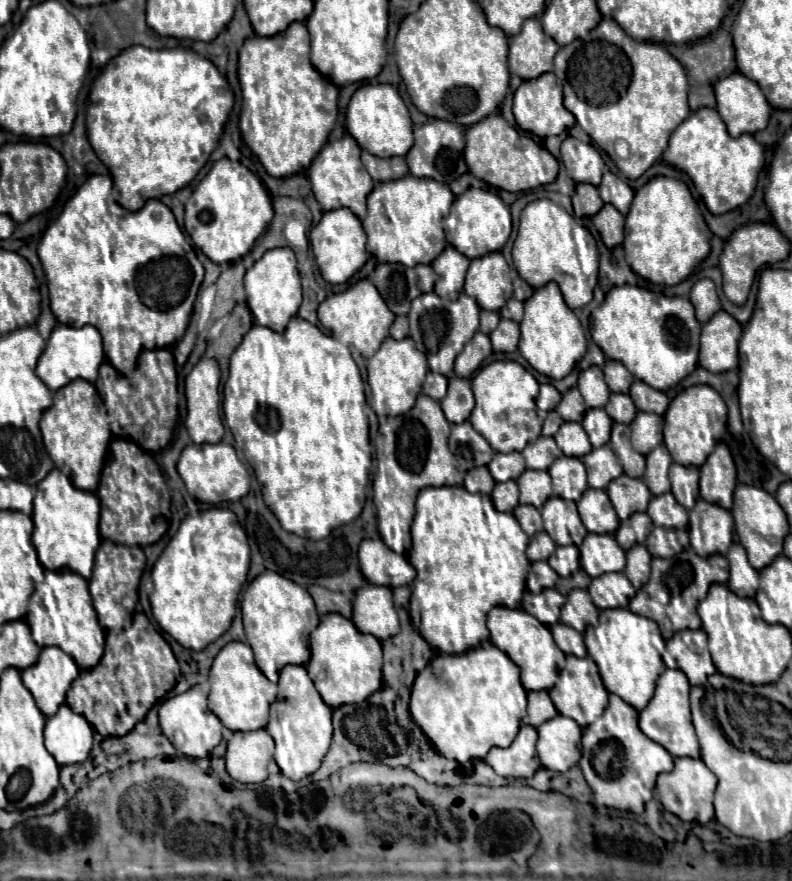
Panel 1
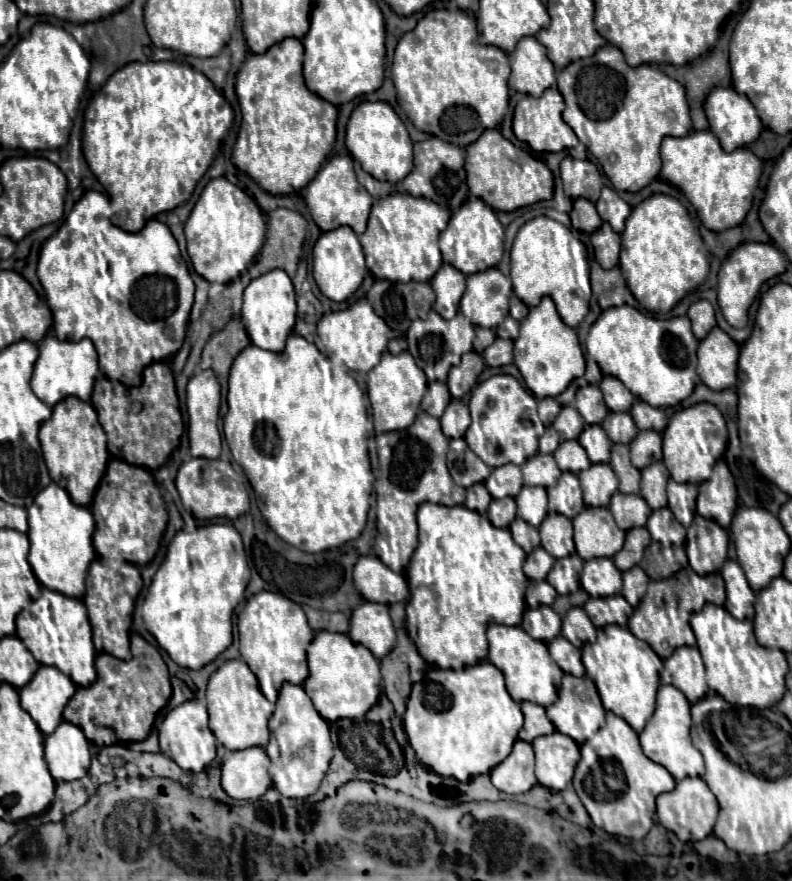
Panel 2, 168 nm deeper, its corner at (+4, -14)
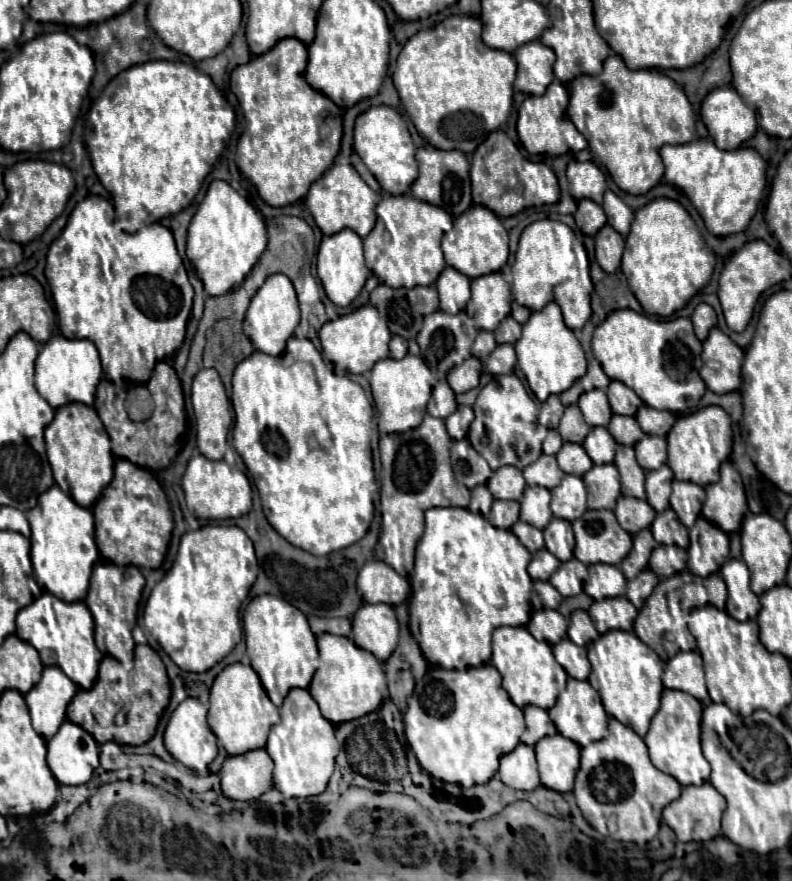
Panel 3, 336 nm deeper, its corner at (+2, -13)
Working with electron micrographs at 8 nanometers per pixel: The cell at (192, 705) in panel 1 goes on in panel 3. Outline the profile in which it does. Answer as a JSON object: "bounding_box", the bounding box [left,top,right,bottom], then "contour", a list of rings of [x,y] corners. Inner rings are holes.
{"bounding_box":[164,697,218,773],"contour":[[[188,697],[174,709],[174,713],[166,725],[166,731],[164,731],[164,745],[166,745],[168,753],[176,761],[180,761],[184,767],[198,771],[198,773],[206,773],[208,765],[214,761],[214,757],[218,753],[216,735],[208,727],[206,713],[208,713],[208,709],[198,699]]]}

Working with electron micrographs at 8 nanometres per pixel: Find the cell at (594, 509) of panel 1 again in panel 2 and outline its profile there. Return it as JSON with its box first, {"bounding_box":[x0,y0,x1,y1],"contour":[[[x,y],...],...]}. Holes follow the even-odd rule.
{"bounding_box":[574,506,624,558],"contour":[[[586,506],[574,520],[574,544],[576,544],[576,552],[580,554],[580,558],[612,558],[616,554],[616,550],[620,550],[620,546],[624,546],[624,532],[616,526],[612,514],[608,508],[594,508],[594,506]]]}

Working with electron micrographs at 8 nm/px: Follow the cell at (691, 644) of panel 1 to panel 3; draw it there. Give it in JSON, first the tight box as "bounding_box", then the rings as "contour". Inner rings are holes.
{"bounding_box":[662,651,708,701],"contour":[[[682,651],[674,655],[664,669],[662,683],[666,689],[676,689],[694,695],[696,699],[704,701],[708,697],[706,681],[704,681],[704,667],[702,657],[698,651]]]}

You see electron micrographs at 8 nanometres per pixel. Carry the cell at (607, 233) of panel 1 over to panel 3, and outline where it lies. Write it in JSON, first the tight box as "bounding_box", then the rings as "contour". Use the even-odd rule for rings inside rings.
{"bounding_box":[594,225,624,273],"contour":[[[604,225],[598,235],[594,237],[596,245],[596,261],[606,273],[614,273],[620,267],[622,251],[624,251],[624,237],[610,229],[610,225]]]}

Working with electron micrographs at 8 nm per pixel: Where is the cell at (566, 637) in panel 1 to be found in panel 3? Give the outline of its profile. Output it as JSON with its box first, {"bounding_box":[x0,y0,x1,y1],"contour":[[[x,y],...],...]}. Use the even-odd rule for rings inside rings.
{"bounding_box":[552,639,590,679],"contour":[[[562,639],[558,645],[552,647],[556,661],[564,667],[564,671],[574,679],[588,679],[590,663],[586,657],[586,647],[574,645],[570,639]]]}

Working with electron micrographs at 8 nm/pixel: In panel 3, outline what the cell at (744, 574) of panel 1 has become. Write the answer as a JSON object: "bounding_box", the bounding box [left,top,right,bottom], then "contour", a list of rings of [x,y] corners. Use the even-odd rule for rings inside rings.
{"bounding_box":[720,559,760,621],"contour":[[[728,559],[720,569],[720,577],[728,587],[726,613],[738,621],[756,619],[760,601],[750,589],[750,571],[746,563],[742,559]]]}

